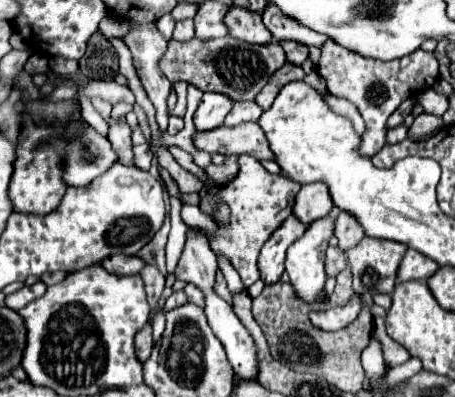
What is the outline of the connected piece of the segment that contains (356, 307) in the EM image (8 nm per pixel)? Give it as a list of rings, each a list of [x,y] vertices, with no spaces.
[[[354,296],[346,306],[336,306],[336,308],[326,308],[326,310],[312,310],[310,320],[314,326],[322,330],[340,330],[346,324],[350,324],[362,308],[362,302],[358,296]]]

